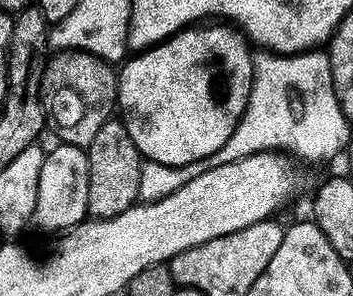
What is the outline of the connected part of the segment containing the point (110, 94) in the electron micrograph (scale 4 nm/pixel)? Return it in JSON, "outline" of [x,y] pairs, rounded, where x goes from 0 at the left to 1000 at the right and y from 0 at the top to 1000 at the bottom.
{"outline":[[[170,176],[139,206],[130,230],[130,257],[119,270],[119,338],[125,372],[136,382],[139,416],[159,412],[159,453],[167,476],[187,493],[221,493],[246,500],[266,486],[266,459],[289,446],[289,432],[306,412],[320,409],[334,372],[340,324],[340,253],[331,226],[312,209],[292,209],[263,182],[229,182],[224,176]]]}

